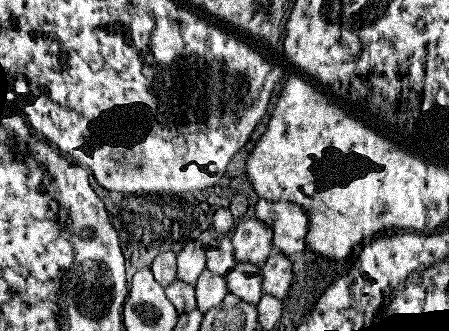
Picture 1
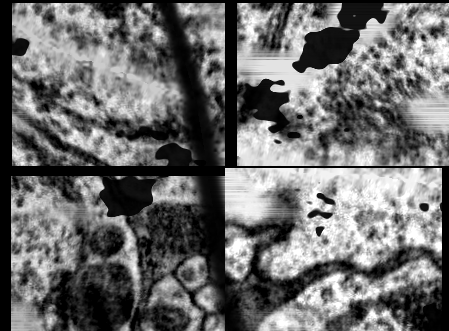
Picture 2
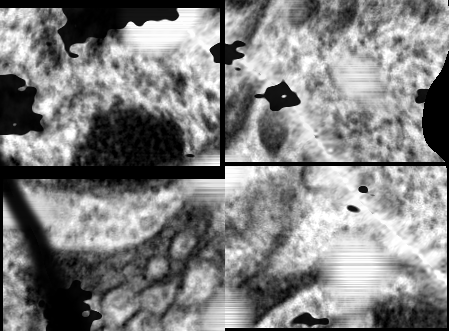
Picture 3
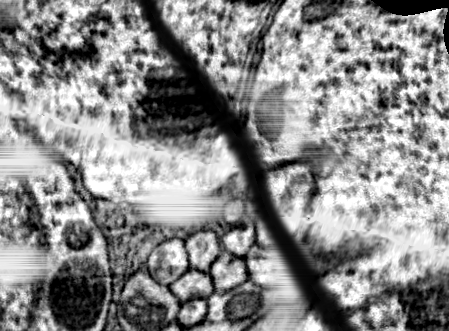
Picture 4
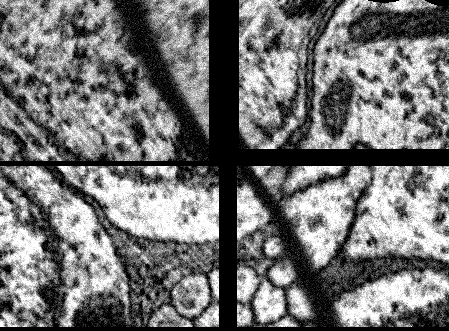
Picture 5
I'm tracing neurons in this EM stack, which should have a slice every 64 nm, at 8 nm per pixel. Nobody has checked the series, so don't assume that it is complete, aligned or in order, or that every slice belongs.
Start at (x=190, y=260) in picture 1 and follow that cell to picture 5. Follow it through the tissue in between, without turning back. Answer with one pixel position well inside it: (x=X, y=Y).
(x=244, y=282)

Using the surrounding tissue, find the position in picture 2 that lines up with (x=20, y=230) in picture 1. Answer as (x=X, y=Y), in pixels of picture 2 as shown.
(x=36, y=232)

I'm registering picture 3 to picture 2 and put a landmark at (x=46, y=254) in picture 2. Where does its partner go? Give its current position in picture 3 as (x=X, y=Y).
(x=14, y=259)

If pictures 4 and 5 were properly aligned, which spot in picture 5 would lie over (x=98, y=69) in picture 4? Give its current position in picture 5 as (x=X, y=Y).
(x=129, y=105)

